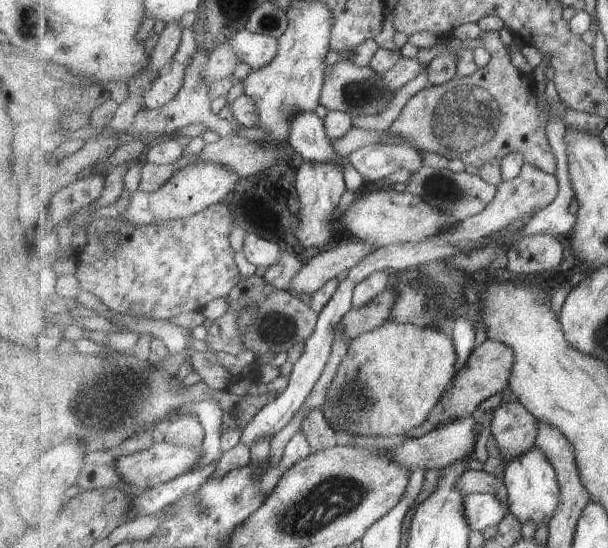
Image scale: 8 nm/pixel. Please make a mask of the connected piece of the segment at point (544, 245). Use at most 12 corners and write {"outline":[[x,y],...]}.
{"outline":[[558,236],[521,238],[509,271],[535,275],[563,263]]}

